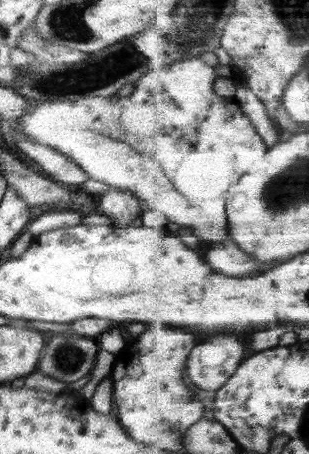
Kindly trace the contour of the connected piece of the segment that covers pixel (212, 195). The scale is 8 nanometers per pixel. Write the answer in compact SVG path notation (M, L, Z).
M201 57L178 61L164 70L156 68L146 72L126 98L89 96L73 101L30 102L17 130L70 158L89 179L132 192L148 204L147 210L164 210L176 224L194 226L200 238L224 243L231 236L226 194L232 184L238 184L240 178L268 154L270 146L239 102L216 94L214 86L218 78L220 73L216 67L206 64Z

